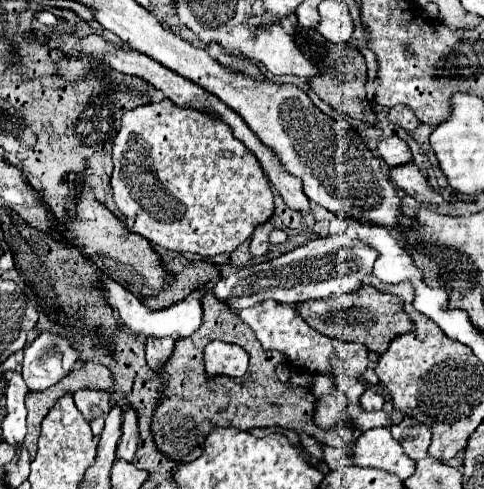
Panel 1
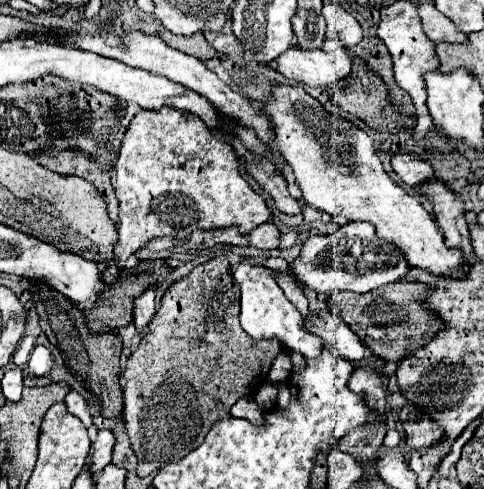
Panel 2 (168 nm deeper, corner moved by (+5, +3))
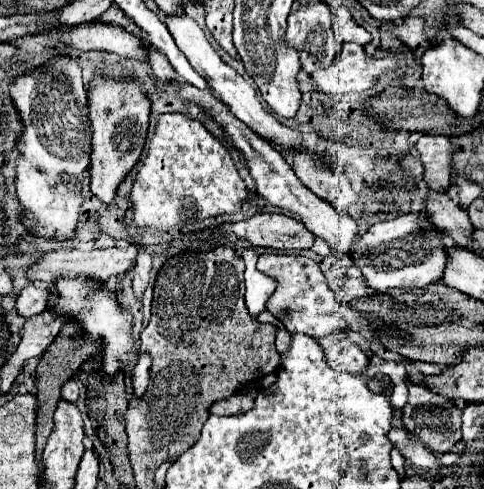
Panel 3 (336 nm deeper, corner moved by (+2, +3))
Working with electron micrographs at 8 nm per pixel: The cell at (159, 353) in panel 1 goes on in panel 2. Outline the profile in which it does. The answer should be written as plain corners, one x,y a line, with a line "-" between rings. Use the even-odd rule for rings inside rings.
152,287
148,291
144,291
138,299
136,299
136,313
134,313
134,325
138,329
138,333
146,333
148,323
154,319
156,315
156,307
154,307
154,291

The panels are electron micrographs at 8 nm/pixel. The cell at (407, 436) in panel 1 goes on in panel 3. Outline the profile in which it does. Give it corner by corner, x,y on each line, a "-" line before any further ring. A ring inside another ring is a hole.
409,379
405,383
409,389
409,399
407,399
405,407
401,409
403,411
403,427
407,431
411,431
411,435
415,439
425,443
431,451
449,453
461,441
461,409
453,401
445,399
443,395
437,395
431,389
427,389
425,385
417,385

